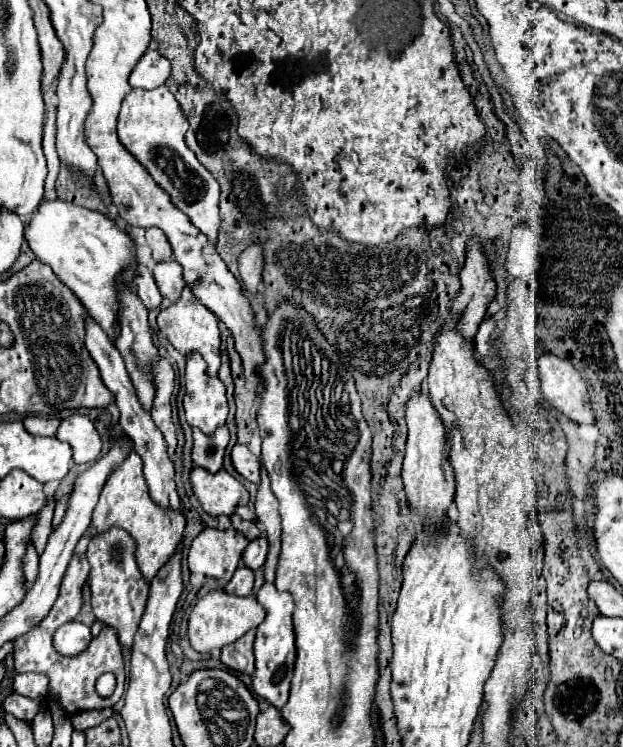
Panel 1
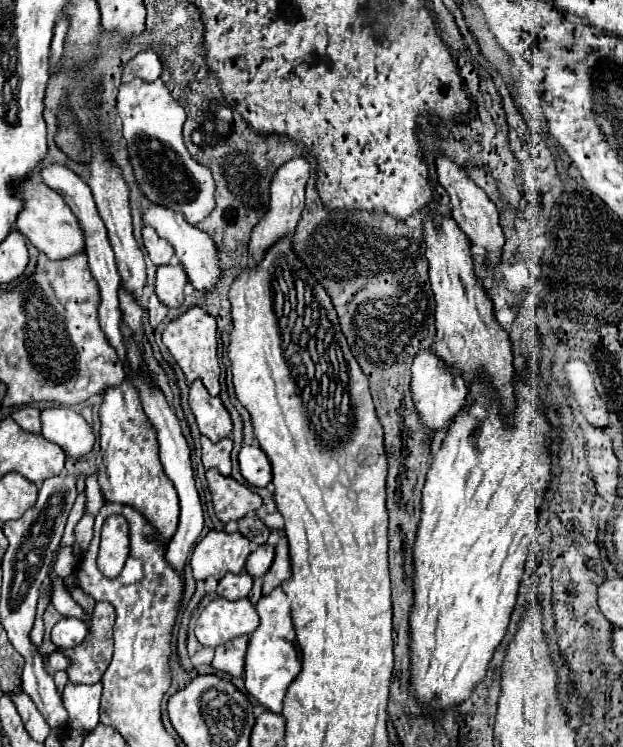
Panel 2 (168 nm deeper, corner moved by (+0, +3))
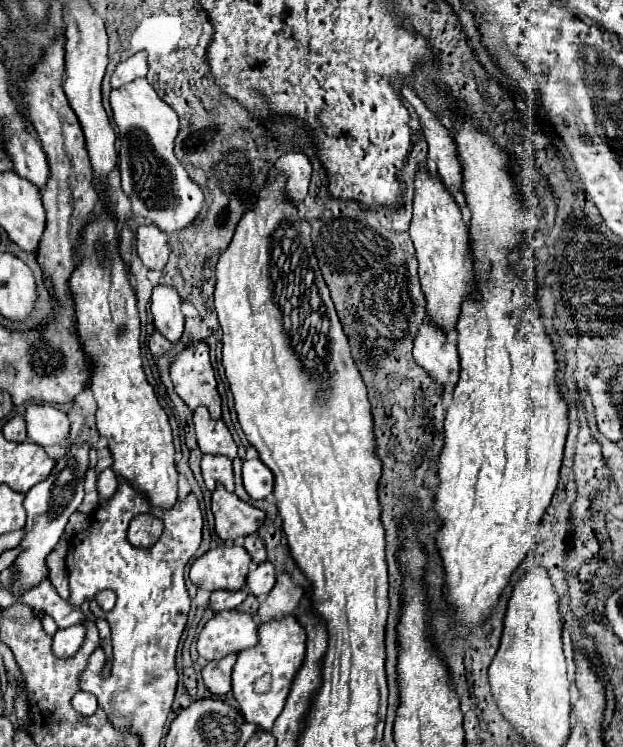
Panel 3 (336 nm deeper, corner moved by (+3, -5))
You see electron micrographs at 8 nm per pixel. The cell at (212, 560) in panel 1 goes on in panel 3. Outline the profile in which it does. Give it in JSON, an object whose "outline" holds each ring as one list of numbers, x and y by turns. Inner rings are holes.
{"outline":[[219,546,199,556,189,570,189,578,203,590,239,590,253,566,249,552,243,546]]}

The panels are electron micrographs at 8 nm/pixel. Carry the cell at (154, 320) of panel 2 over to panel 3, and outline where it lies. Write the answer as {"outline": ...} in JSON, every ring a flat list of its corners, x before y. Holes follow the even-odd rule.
{"outline":[[153,330,151,338,149,338,149,350,151,350,153,358,157,358,157,356,165,354,169,348,171,348,171,342,169,342,163,334,159,334,157,330]]}

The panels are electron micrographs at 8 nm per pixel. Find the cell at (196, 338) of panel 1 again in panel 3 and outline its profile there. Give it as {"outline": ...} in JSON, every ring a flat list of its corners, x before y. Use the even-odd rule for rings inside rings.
{"outline":[[197,342,179,352,171,362,171,380,175,392,193,410,205,406,211,418,221,418,221,396,209,360,209,346]]}

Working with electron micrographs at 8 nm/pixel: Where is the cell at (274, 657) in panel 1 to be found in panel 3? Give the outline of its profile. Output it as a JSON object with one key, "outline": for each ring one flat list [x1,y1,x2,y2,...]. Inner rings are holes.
{"outline":[[281,616,279,620,269,620,269,624,259,626,259,644,253,648,247,648,245,652,239,654,237,664,233,668,233,696,241,704,241,714,247,722,271,730,277,716,283,710,283,704,289,696,289,684,293,682,293,676,297,676,297,668,301,668,305,660,305,630,301,624,297,624,297,616]]}

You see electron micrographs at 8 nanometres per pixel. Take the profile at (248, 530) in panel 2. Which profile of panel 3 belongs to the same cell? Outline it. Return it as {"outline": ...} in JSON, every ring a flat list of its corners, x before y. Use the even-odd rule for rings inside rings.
{"outline":[[255,532,255,534,249,534,245,536,245,550,251,554,253,562,255,564,261,564,267,560,267,554,265,554,265,546,263,546,263,540,261,536]]}

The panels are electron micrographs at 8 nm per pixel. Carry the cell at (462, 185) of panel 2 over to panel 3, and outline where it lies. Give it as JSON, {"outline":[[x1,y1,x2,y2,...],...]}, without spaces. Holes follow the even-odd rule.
{"outline":[[401,88,403,96,413,104,421,118,421,128,425,134,425,140,429,144,429,160,437,168,439,180,445,184,445,188,453,194,453,198,459,198,461,194,461,164,457,160,457,146,453,138,449,136,447,128,441,126,441,122,431,114,431,110,423,104,419,96,411,88]]}

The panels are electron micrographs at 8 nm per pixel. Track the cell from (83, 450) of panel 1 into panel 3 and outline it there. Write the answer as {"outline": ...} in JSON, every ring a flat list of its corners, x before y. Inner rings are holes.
{"outline":[[31,404,25,410,25,422,29,424,29,440,43,448,65,444,71,434,67,414,51,404]]}

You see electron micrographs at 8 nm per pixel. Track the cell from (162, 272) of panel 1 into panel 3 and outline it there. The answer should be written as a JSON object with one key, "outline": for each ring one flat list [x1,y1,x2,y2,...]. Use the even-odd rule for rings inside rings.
{"outline":[[157,284,151,296,151,312,157,330,177,342,183,332,183,314,181,314,181,298,173,286]]}

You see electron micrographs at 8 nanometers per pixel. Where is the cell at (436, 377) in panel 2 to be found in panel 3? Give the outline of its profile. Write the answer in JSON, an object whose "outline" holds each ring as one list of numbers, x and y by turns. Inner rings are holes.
{"outline":[[425,322,419,328,415,346,413,346,413,358,429,378,439,384,441,388,455,386,459,380,459,356,455,344,431,322]]}

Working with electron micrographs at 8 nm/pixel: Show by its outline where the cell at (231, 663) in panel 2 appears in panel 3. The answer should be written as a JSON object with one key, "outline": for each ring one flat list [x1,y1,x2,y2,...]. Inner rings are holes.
{"outline":[[233,652,221,660,209,662,203,668,203,682,213,694,221,696,231,692,231,670,235,666,235,660,237,660,237,654]]}

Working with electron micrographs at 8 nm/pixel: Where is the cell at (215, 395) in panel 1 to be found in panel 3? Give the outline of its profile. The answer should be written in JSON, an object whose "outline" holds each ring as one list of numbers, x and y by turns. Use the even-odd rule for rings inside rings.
{"outline":[[201,406,193,410,193,424,197,434,197,444,203,454,223,454,235,458,237,446,223,420,213,420,207,408]]}

